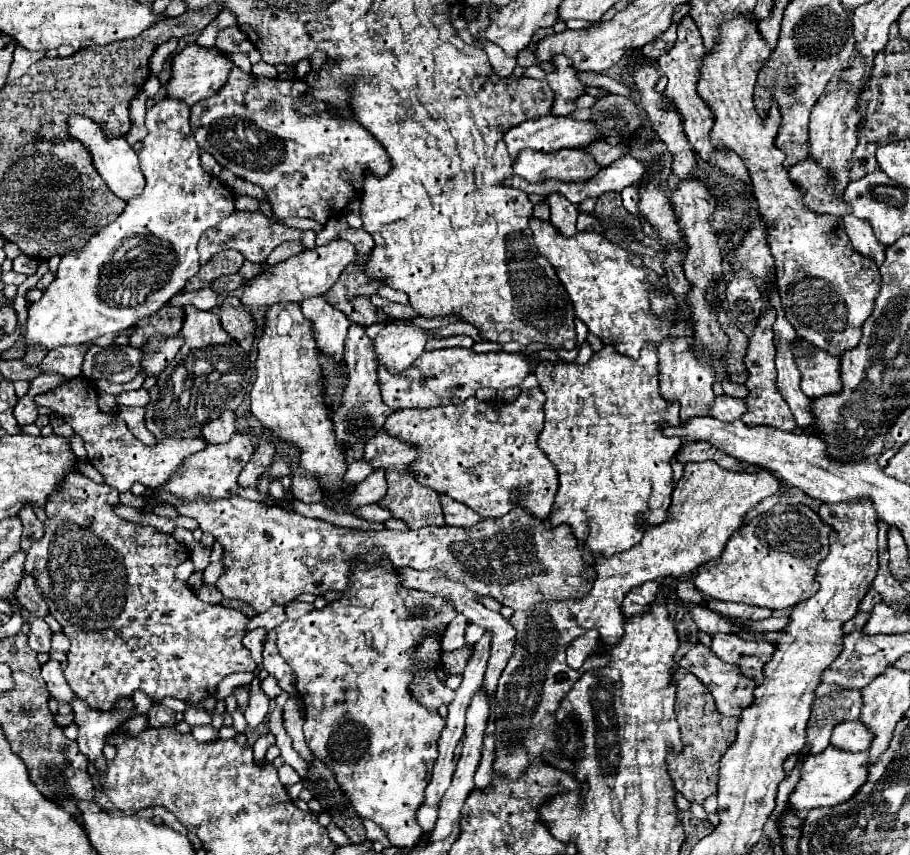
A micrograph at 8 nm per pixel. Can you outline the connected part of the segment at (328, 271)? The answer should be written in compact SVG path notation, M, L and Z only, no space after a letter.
M333 240L327 246L319 246L315 250L305 250L289 260L271 266L267 272L255 276L243 286L243 296L241 302L249 308L255 310L257 306L271 306L277 302L303 302L305 298L311 296L323 296L339 278L339 274L345 270L347 264L355 260L357 252L355 246L347 240Z

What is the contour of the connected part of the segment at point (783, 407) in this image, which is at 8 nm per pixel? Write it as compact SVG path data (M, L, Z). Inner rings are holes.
M769 308L763 318L759 320L755 334L749 338L749 352L745 358L747 364L747 372L749 372L749 380L747 380L747 414L741 418L747 426L755 426L755 424L765 424L765 426L773 426L779 428L783 432L795 432L797 424L795 418L787 406L787 402L783 400L783 396L779 394L775 380L777 380L777 370L775 370L775 334L773 334L773 322L775 322L775 310Z

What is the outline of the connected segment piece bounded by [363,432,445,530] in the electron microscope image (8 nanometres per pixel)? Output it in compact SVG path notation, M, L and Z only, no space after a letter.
M379 432L373 440L369 440L369 444L365 444L365 454L363 460L373 468L373 470L383 470L385 472L385 480L387 480L387 494L377 502L379 506L383 506L385 510L391 512L393 518L403 520L407 524L407 528L417 530L417 528L425 528L425 526L443 526L445 518L443 518L443 510L441 510L441 502L439 502L439 492L423 486L415 480L415 474L411 472L411 464L419 458L417 446L401 442L401 440L393 440L393 436L389 436L387 432Z

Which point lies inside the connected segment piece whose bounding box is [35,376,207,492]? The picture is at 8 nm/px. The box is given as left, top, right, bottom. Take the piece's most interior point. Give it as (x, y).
(122, 460)

